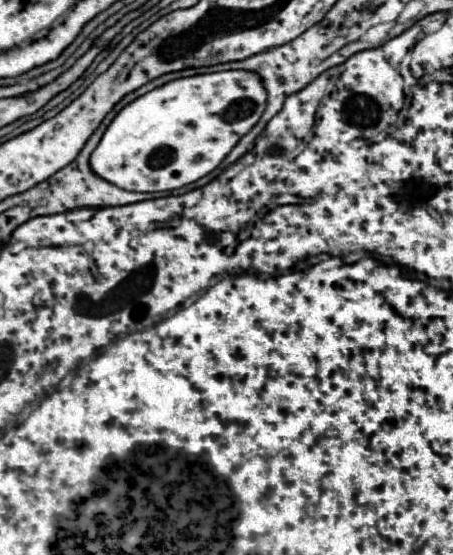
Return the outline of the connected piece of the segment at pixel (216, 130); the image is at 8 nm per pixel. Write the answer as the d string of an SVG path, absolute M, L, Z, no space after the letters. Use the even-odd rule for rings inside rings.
M248 70L178 78L124 106L90 156L94 174L132 192L176 190L212 172L260 120L268 92Z

